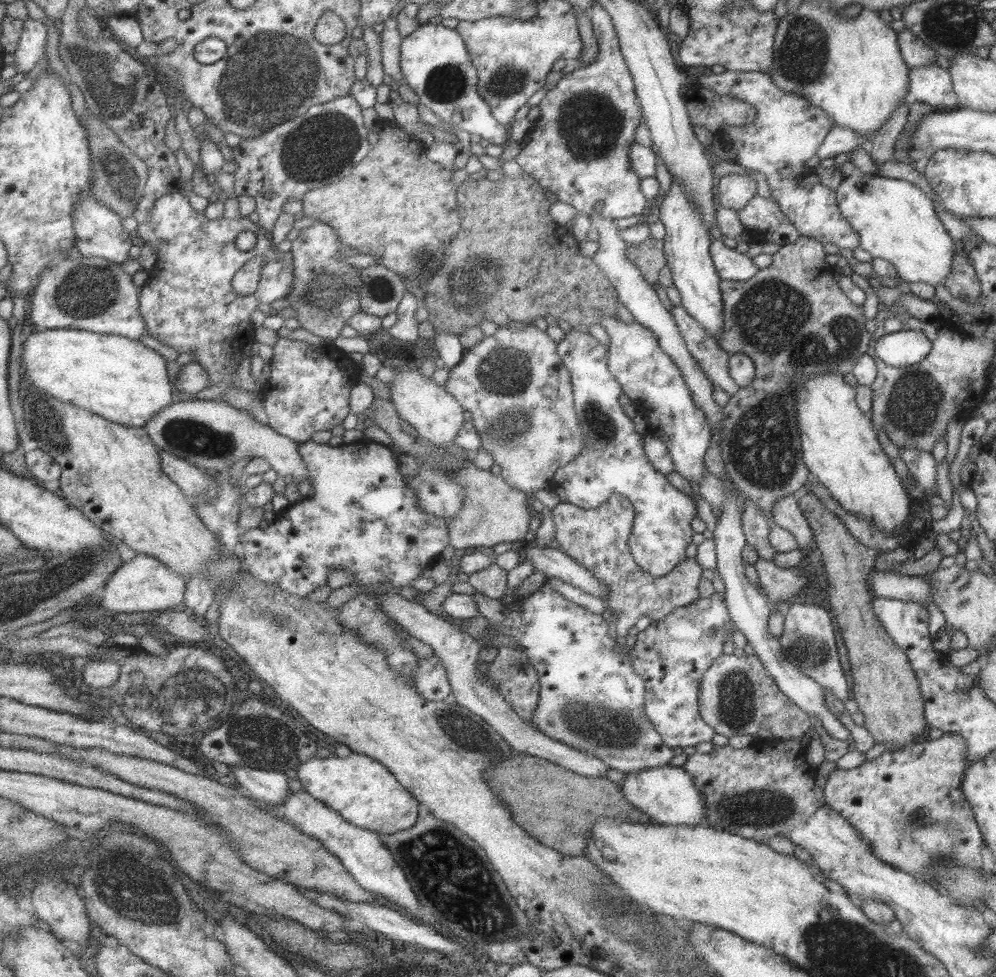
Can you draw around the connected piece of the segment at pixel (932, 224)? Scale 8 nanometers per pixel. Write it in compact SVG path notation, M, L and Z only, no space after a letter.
M854 169L848 176L843 177L837 190L833 192L839 213L859 237L860 249L868 252L872 259L891 262L901 282L924 282L933 286L942 284L949 274L953 254L963 249L947 234L945 227L939 221L939 216L935 213L933 202L923 190L907 180L862 173Z

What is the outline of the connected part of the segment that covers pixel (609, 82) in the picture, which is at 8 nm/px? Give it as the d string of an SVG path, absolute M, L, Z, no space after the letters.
M591 3L587 15L597 41L596 57L585 67L571 70L555 88L547 92L539 106L541 115L533 132L527 136L515 161L528 174L533 175L543 188L551 190L560 201L587 216L597 212L609 219L622 219L646 213L649 200L640 192L640 178L630 165L629 150L634 142L634 130L641 120L641 110L634 93L634 81L608 12L597 3Z

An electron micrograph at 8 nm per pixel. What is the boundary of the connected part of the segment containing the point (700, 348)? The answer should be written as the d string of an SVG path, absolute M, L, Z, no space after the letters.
M679 304L672 306L670 313L687 350L699 363L701 370L707 375L710 382L719 386L723 392L727 392L729 397L733 396L739 387L728 373L730 354L721 350L719 345L707 336L707 332L702 326L692 320Z

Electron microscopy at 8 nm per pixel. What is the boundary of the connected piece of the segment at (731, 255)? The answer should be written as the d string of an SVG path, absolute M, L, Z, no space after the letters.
M722 238L710 242L709 255L717 277L723 280L749 280L759 270L751 263L751 258L736 252L732 243Z

